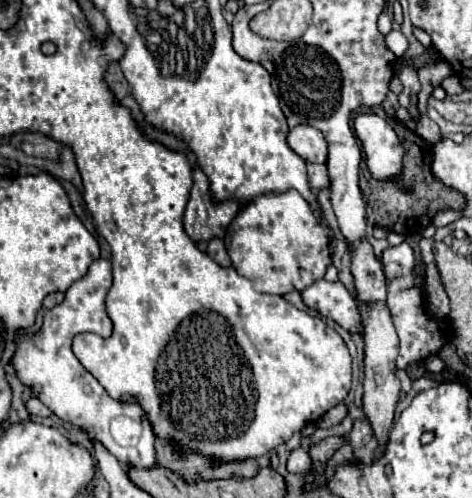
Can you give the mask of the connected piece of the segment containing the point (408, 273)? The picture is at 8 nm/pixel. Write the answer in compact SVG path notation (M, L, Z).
M406 241L396 245L396 247L388 247L382 255L382 265L384 265L386 275L390 277L388 307L390 307L390 313L392 313L396 333L400 337L400 355L396 359L396 367L406 369L408 363L418 363L420 359L428 357L430 353L436 353L442 347L444 325L428 319L428 315L422 311L420 279L414 273L414 249Z

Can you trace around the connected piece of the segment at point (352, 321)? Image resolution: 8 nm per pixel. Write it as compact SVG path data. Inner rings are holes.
M318 279L314 285L302 291L302 301L318 311L322 317L334 319L346 331L362 331L360 311L354 297L344 289L340 281L330 283L326 279Z

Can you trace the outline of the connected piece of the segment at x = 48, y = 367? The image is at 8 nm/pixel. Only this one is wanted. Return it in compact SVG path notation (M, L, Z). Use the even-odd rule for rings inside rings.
M96 259L90 265L90 271L78 279L68 291L60 305L54 309L48 309L44 315L44 323L38 333L24 337L18 341L12 367L16 371L16 377L28 385L34 395L62 421L72 423L82 433L88 435L90 441L98 439L122 465L134 465L134 467L152 467L156 463L154 453L154 433L152 425L146 419L146 413L136 401L118 401L112 399L106 389L82 367L82 363L72 353L72 337L76 333L94 331L102 337L112 335L112 321L106 313L106 293L112 287L112 263L108 259ZM126 415L134 423L140 425L140 435L134 435L132 445L122 445L112 437L110 423L114 417Z

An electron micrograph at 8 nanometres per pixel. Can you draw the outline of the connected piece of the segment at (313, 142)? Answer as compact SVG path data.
M296 125L288 131L288 145L292 147L294 153L298 153L304 161L310 163L326 163L328 155L328 145L324 135L310 127L310 125Z

